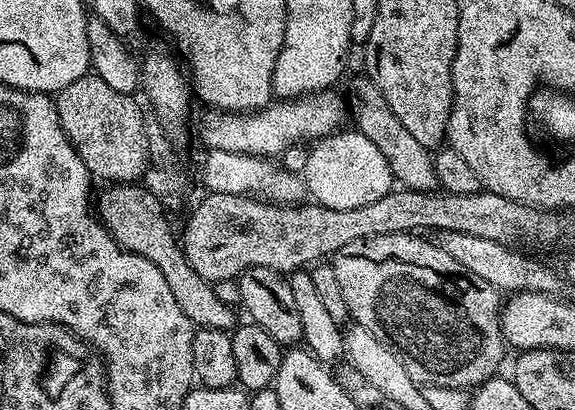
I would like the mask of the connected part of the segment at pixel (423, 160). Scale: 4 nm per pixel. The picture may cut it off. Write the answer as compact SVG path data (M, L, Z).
M360 75L353 78L351 86L348 87L347 93L345 92L345 101L349 106L350 116L351 113L355 116L356 132L376 143L377 149L389 163L394 180L402 188L430 193L438 186L432 150L426 149L421 143L417 143L417 139L413 139L413 135L409 135L409 130L402 125L401 119L397 119L397 115L393 115L389 103L385 103L385 95L381 95L381 91L371 82L370 77Z

